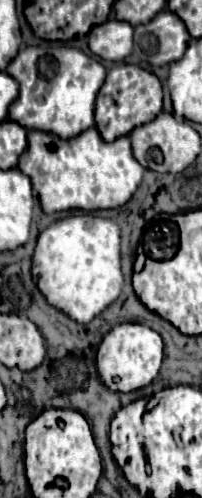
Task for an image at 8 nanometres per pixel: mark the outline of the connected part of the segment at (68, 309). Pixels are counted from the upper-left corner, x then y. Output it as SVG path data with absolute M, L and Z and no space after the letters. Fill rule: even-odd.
M89 214L53 222L37 238L33 278L51 306L63 310L81 324L91 322L117 300L123 286L119 262L119 226L109 218Z

